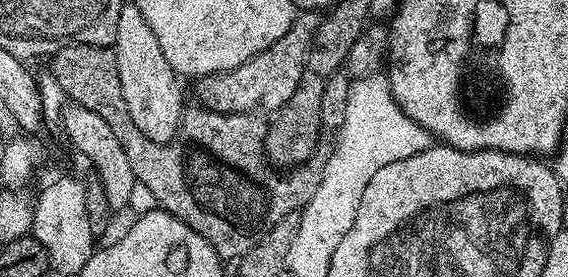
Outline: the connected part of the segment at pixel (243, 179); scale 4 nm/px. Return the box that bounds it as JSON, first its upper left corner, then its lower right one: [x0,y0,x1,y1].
[49,44,322,261]

